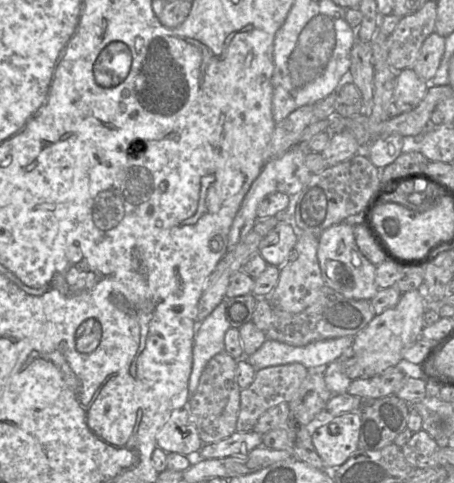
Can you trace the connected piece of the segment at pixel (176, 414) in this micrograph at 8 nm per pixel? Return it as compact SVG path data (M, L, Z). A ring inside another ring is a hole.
M187 408L174 410L156 435L157 447L166 453L199 455L204 445Z

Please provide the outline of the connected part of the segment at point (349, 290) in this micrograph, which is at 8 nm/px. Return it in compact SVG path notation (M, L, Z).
M354 222L335 224L318 238L317 258L325 285L348 299L371 300L379 290L376 268L359 250L354 236Z

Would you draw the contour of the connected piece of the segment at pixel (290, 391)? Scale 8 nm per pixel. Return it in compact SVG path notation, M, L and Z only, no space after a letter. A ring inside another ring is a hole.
M300 363L283 364L257 370L253 382L240 392L240 410L236 432L253 431L258 419L267 410L281 403L291 402L308 373L309 369Z

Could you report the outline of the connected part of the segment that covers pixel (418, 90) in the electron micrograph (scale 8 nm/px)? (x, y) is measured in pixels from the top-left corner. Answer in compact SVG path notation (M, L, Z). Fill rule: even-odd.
M413 68L398 72L393 101L400 113L416 108L425 97L430 83L418 77Z

